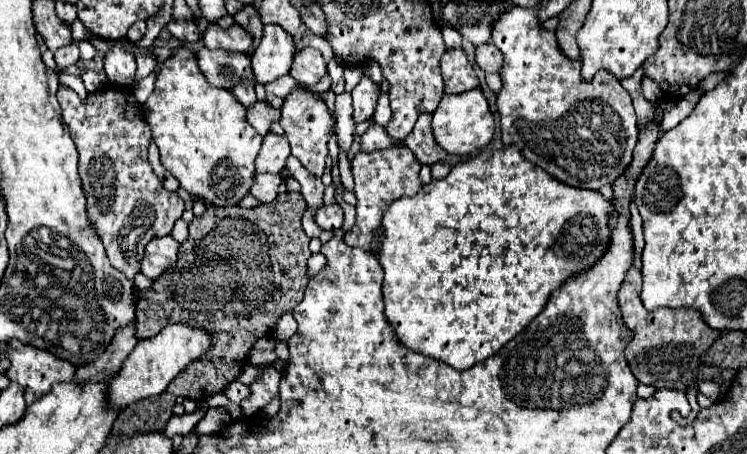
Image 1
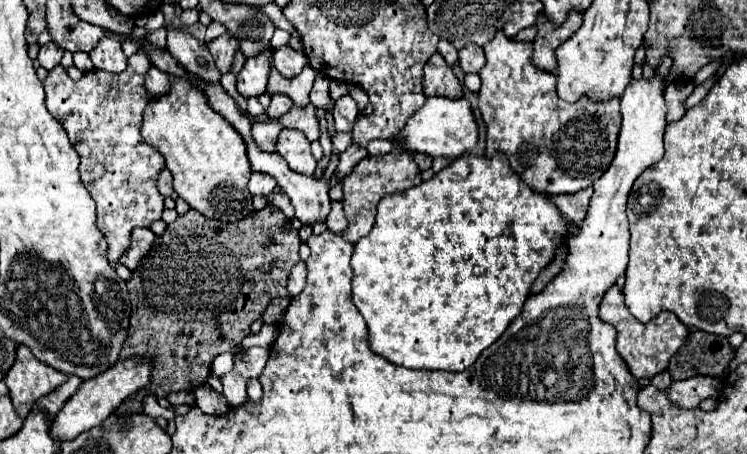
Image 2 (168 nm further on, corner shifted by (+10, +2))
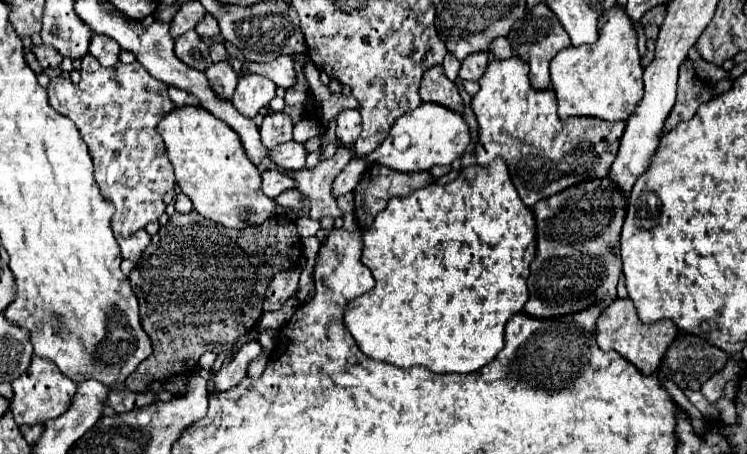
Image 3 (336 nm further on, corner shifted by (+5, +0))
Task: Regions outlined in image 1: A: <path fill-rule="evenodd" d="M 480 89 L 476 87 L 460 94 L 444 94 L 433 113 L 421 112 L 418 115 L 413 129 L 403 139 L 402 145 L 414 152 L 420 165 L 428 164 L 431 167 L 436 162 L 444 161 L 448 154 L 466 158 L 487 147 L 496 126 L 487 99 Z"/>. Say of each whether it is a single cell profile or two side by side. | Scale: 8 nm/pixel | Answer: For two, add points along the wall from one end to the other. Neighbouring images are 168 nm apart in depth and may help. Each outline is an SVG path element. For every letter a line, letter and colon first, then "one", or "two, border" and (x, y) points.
A: two, border (433, 113), (431, 120), (433, 137), (448, 153)

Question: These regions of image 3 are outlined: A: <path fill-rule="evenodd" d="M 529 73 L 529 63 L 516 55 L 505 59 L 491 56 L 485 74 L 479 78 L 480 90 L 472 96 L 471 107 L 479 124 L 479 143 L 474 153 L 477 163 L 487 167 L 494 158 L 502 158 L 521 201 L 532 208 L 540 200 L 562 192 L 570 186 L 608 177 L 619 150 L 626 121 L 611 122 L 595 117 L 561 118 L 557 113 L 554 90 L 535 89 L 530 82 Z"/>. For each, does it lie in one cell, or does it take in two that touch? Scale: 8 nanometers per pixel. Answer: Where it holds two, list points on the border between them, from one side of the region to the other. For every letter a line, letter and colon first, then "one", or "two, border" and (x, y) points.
A: one

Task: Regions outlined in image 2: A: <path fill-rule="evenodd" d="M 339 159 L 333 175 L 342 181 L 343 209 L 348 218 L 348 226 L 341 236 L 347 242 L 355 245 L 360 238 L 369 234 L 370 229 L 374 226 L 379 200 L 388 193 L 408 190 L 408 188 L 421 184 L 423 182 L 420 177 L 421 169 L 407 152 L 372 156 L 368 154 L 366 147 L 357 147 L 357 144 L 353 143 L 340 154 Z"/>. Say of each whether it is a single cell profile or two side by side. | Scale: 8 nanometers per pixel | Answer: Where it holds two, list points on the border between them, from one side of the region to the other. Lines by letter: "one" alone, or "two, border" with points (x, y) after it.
A: two, border (369, 155), (366, 155), (342, 181)

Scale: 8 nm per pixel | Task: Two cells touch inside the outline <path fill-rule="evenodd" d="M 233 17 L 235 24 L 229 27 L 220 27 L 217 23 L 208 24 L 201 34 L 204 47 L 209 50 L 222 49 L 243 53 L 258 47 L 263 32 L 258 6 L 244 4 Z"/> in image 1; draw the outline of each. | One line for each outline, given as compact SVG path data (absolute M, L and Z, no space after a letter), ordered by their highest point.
M244 4L233 17L235 24L240 24L244 29L251 31L251 34L254 36L255 47L258 47L263 32L258 6L254 4Z
M217 23L208 24L201 34L201 42L209 50L222 49L247 53L255 49L254 36L240 24L232 24L229 27L220 27Z

